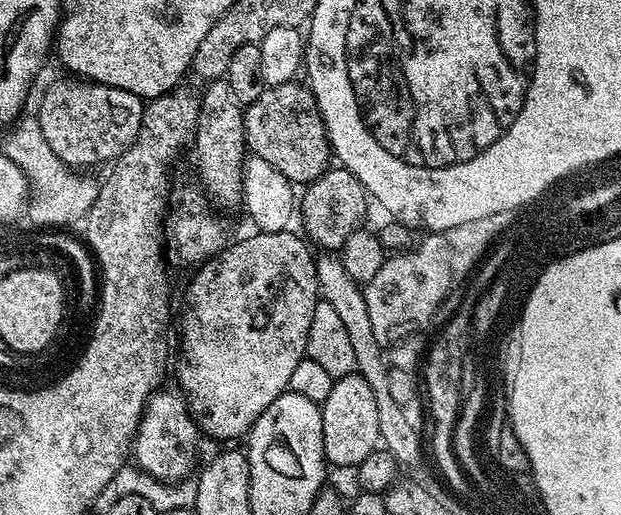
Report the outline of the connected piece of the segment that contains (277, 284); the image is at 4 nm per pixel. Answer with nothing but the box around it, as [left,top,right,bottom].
[177,229,320,439]

